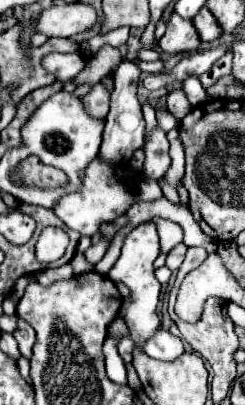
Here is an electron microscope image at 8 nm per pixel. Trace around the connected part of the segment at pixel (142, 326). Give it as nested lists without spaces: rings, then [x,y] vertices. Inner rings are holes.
[[[153,221],[141,223],[127,233],[127,237],[123,239],[121,257],[115,263],[115,267],[109,271],[109,277],[113,281],[123,281],[131,291],[131,302],[123,304],[119,315],[127,323],[131,337],[135,341],[135,349],[139,351],[143,351],[145,341],[153,337],[157,329],[161,329],[161,321],[157,317],[157,301],[159,301],[161,283],[153,275],[153,261],[159,257],[159,253],[161,253],[161,245],[159,245],[159,235],[157,235],[157,225]]]

